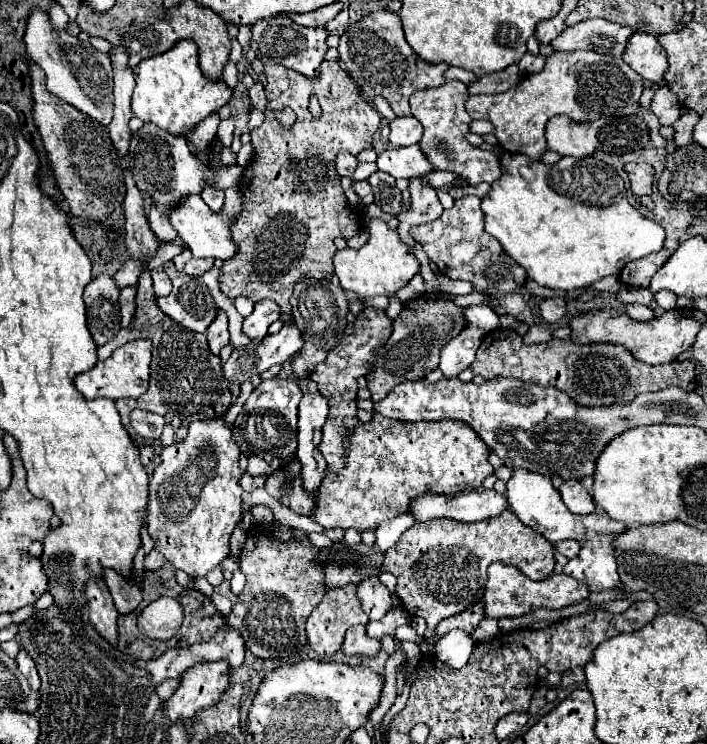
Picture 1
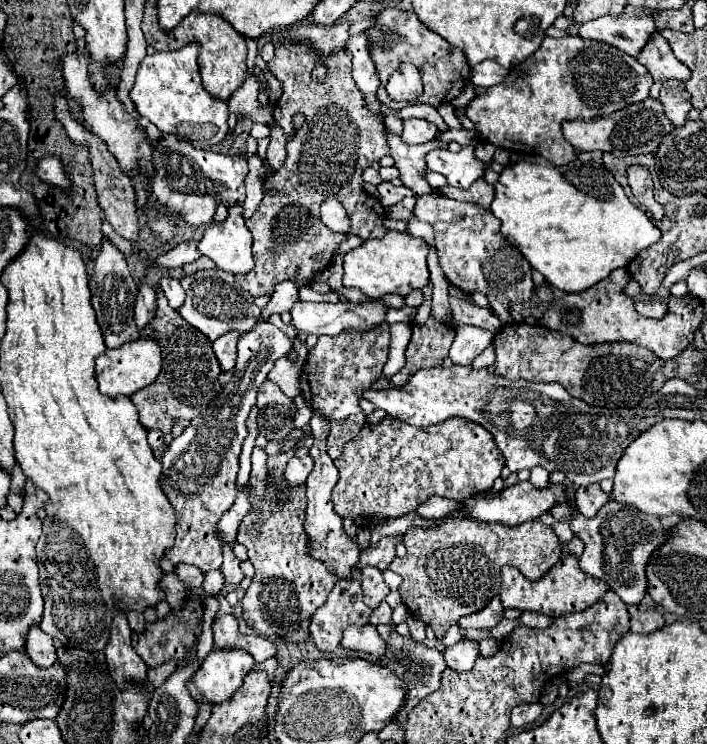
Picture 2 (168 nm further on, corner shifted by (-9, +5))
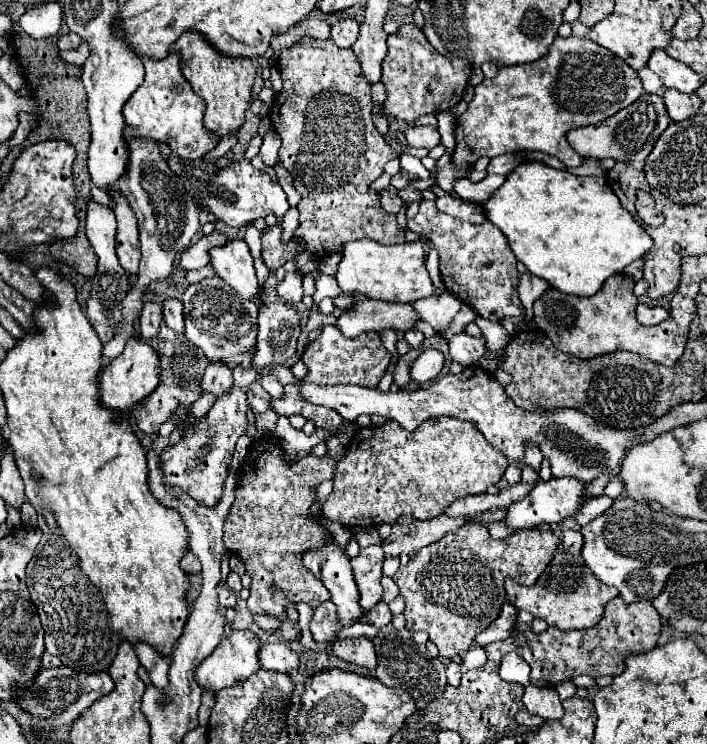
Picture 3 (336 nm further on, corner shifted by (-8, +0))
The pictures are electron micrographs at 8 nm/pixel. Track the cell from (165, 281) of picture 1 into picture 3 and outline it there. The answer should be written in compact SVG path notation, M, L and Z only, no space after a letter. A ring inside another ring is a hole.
M166 298L164 304L164 322L176 330L176 332L184 332L184 314L182 314L182 302L178 298Z

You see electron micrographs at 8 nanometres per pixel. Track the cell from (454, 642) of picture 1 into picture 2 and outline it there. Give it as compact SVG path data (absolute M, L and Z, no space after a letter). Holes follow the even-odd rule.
M469 639L459 641L457 645L445 649L445 661L457 673L467 673L477 657L479 657L479 643Z

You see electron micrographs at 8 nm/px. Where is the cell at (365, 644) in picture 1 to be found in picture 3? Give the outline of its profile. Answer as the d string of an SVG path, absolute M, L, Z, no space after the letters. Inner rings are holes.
M338 638L332 644L332 652L346 662L364 666L368 670L376 668L376 652L370 638Z

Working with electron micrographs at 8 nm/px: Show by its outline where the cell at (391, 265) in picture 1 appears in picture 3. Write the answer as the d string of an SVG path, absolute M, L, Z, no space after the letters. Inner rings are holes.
M354 240L342 248L342 260L338 264L336 280L344 294L360 292L368 298L384 302L414 302L418 298L434 296L434 284L424 266L426 246L424 242L404 242L394 246L376 244L372 240Z

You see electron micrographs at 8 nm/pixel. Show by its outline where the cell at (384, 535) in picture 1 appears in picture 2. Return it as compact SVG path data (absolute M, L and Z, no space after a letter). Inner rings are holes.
M431 497L429 501L425 501L425 505L421 505L421 509L417 511L421 517L447 517L453 511L459 511L463 507L465 501L453 501L453 499L445 499L445 497Z

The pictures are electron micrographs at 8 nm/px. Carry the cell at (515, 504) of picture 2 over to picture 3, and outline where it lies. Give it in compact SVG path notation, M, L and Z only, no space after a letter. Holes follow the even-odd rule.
M552 478L548 482L538 480L530 494L512 506L506 508L506 518L504 524L510 530L522 530L522 528L536 528L542 524L554 524L564 520L566 516L572 516L578 512L580 504L584 502L582 496L582 482L576 482L576 478Z

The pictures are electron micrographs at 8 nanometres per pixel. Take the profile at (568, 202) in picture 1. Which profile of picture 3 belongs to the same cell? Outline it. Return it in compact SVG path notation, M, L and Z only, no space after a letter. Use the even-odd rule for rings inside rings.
M524 162L516 166L486 202L484 212L488 220L504 232L518 262L522 262L532 274L550 282L552 288L574 296L594 296L612 274L620 274L654 244L642 224L620 204L604 176L576 176L568 170L550 168L544 162Z

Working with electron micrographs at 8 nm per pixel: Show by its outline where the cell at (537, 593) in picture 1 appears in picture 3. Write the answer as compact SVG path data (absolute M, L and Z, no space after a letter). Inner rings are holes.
M558 552L534 586L522 586L516 580L508 578L504 582L504 588L508 594L508 602L516 606L516 610L528 610L534 618L542 618L548 626L556 626L560 630L596 626L604 614L604 604L618 596L616 588L606 586L592 576L582 556L574 556L568 552Z

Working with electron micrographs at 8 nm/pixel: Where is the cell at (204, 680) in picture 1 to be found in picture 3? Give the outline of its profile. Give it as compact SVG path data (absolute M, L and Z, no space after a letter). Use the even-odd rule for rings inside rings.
M234 630L228 638L224 638L214 648L214 652L208 658L204 658L200 662L200 666L196 668L194 678L196 678L196 682L200 684L202 690L212 690L212 692L218 692L218 690L228 688L228 686L236 686L238 682L244 682L246 678L250 678L254 672L260 670L258 650L260 650L260 642L252 632Z

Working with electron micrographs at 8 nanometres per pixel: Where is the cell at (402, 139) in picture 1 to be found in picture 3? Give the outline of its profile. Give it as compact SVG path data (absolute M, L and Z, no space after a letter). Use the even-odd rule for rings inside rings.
M408 126L406 132L406 142L408 146L414 148L434 148L436 144L440 144L440 134L434 126Z

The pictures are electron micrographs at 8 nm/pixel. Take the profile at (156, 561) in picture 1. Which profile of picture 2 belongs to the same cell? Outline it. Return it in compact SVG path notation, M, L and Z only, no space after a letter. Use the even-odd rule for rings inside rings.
M179 565L175 573L187 587L201 587L205 579L205 573L201 573L199 567L189 567L189 565Z

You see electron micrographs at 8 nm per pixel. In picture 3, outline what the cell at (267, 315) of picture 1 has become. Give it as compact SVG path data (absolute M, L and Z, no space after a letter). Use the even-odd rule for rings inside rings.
M288 272L286 278L276 288L278 298L288 304L302 302L302 276L300 272Z

